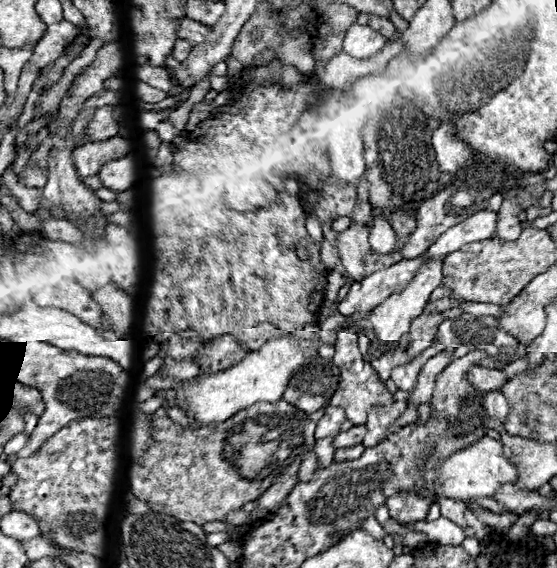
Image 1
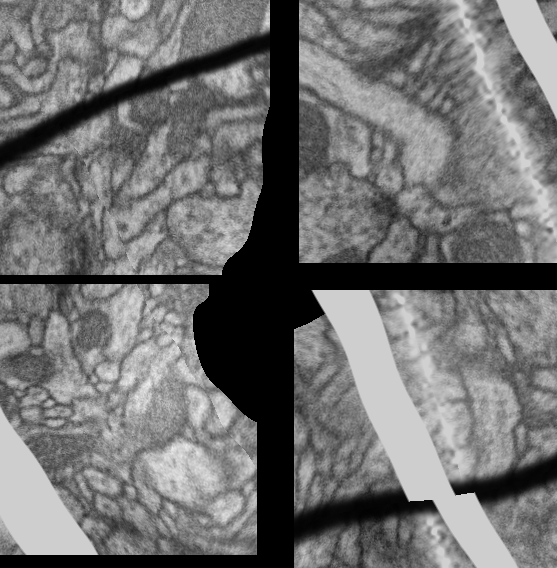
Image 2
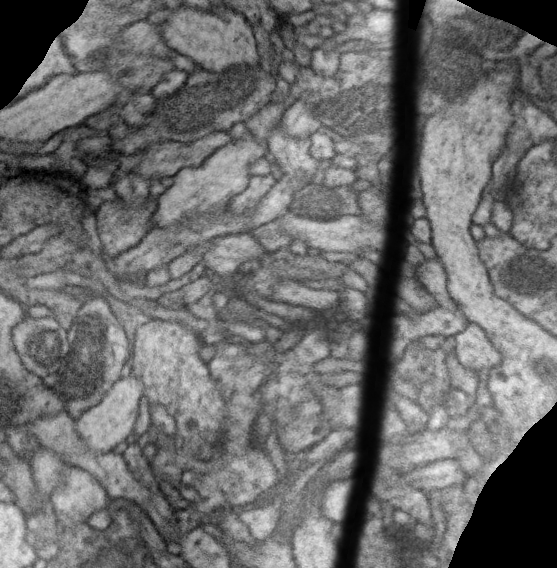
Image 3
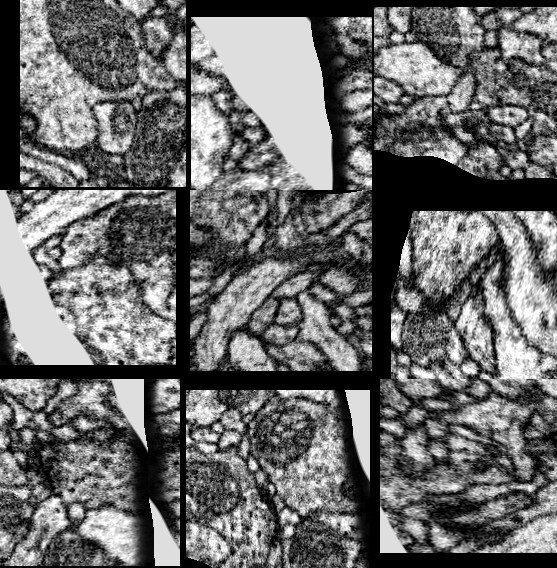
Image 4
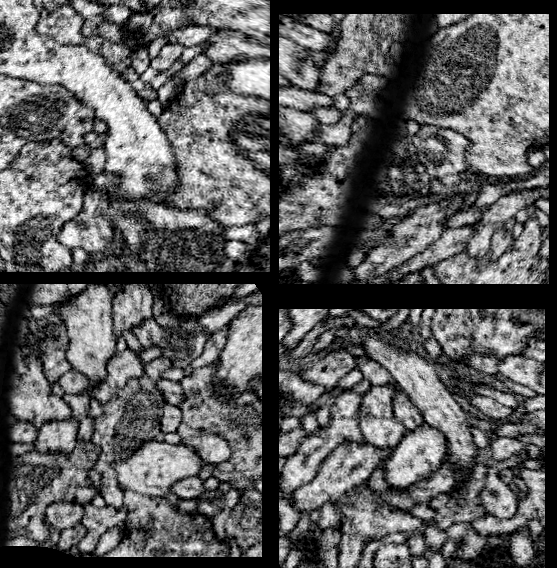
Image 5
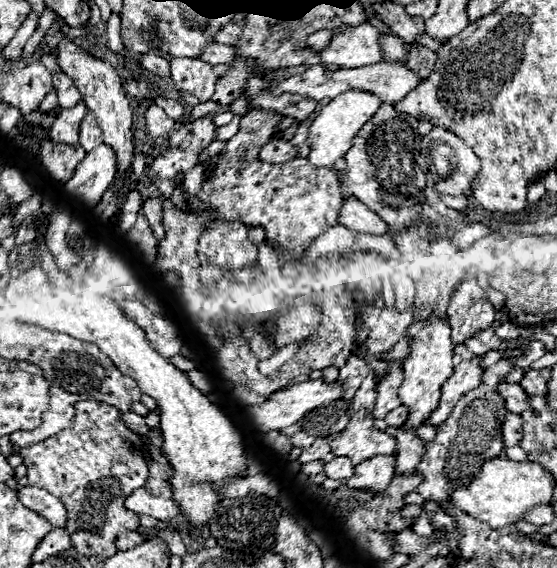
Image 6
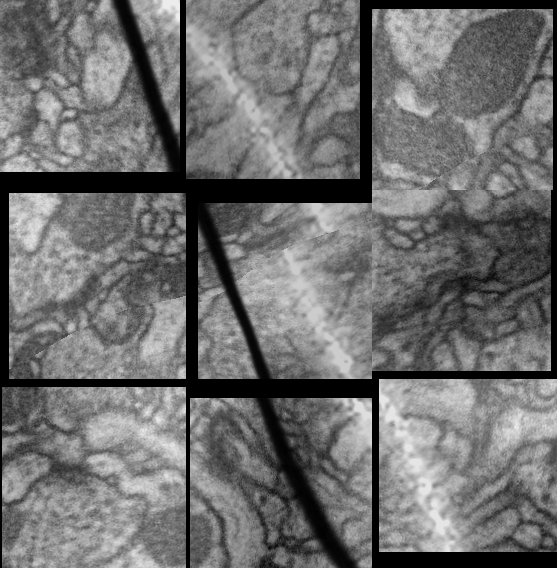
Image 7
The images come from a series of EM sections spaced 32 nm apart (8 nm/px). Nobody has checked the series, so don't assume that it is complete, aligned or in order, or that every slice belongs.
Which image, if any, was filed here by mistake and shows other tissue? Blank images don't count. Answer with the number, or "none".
none

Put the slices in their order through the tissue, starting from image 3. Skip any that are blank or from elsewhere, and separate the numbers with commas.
3, 6, 5, 4, 2, 7, 1

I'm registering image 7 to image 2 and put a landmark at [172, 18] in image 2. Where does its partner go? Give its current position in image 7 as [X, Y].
[509, 123]

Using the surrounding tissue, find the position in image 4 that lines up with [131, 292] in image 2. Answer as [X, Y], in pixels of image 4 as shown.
[512, 341]

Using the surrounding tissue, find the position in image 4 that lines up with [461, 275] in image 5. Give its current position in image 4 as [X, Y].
[469, 236]

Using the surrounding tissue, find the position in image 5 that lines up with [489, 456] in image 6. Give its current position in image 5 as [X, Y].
[149, 438]

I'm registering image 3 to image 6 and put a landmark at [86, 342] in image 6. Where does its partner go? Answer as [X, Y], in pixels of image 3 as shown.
[502, 298]

